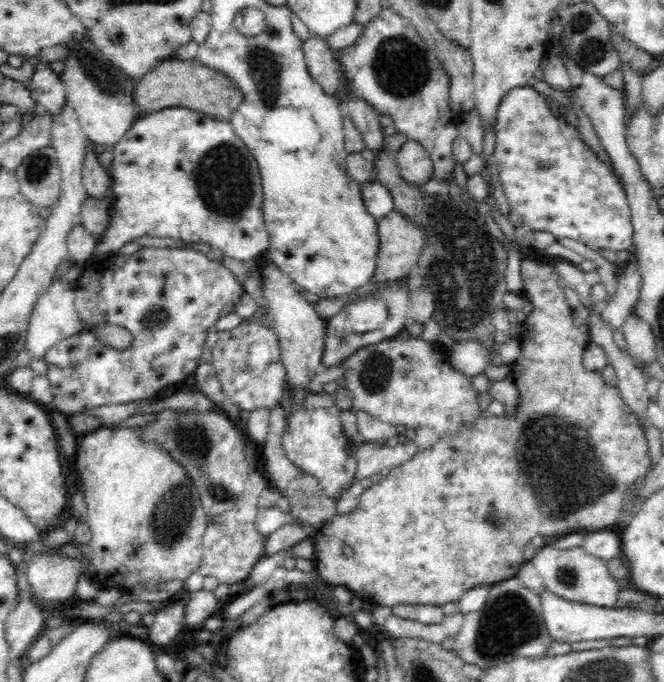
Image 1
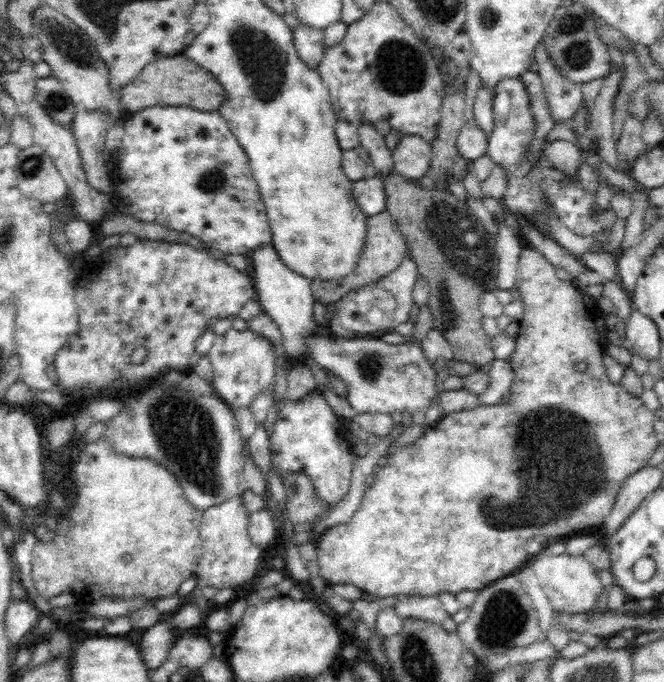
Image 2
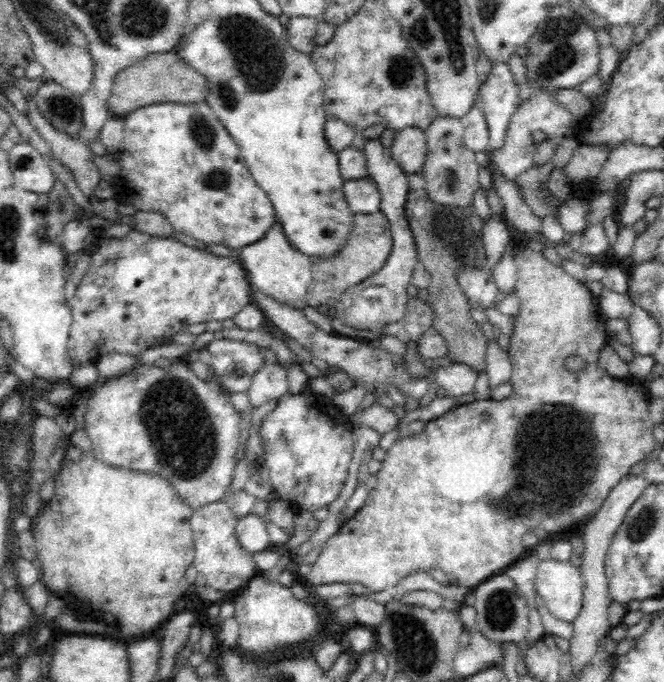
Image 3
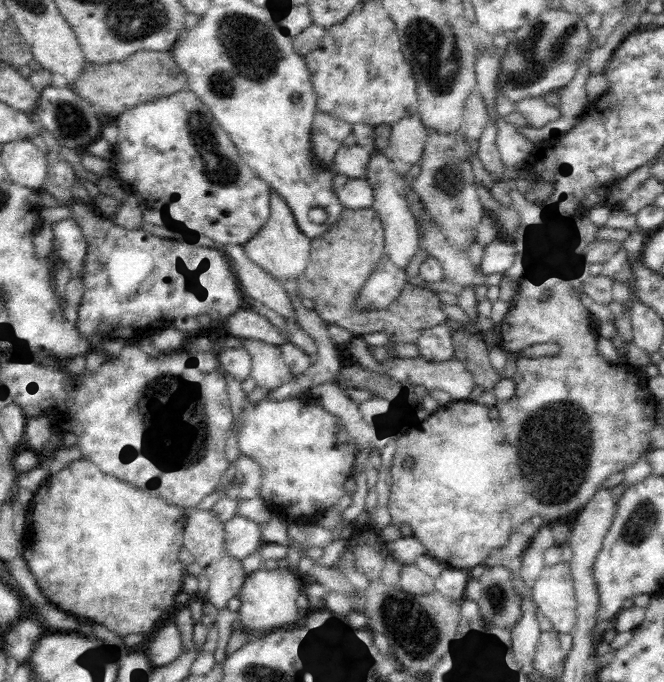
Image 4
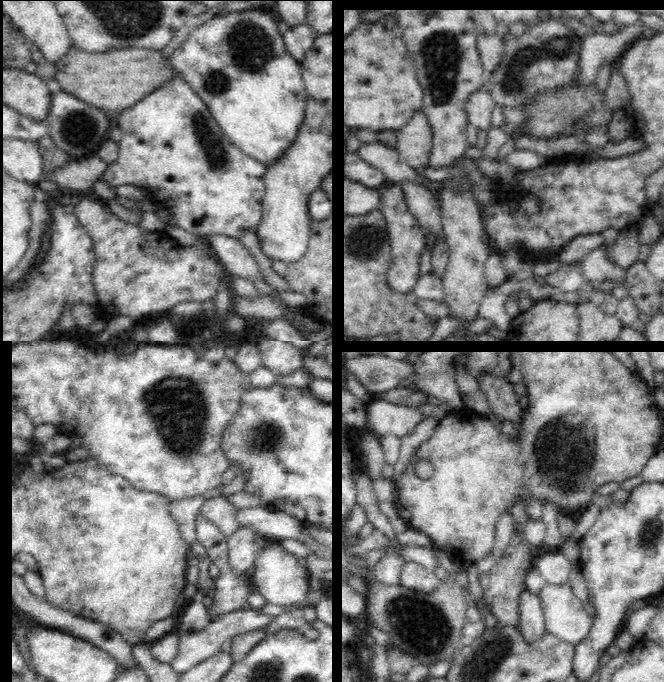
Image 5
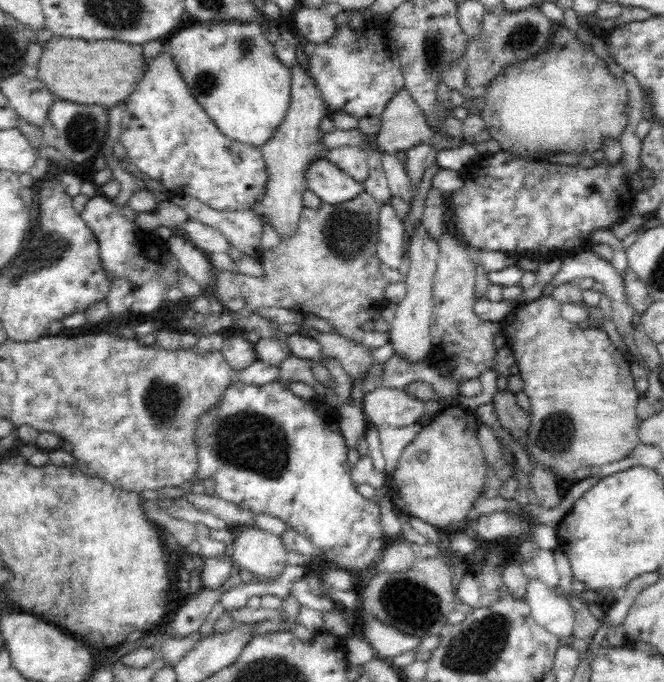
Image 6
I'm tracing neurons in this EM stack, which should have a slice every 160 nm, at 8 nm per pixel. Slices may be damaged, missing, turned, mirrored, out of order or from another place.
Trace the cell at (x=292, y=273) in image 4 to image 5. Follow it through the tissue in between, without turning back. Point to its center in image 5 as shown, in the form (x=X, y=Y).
(x=283, y=235)

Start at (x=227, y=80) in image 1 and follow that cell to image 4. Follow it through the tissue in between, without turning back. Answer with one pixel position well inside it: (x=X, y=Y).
(x=149, y=75)

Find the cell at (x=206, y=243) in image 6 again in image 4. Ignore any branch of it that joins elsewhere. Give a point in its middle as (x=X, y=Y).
(x=257, y=285)

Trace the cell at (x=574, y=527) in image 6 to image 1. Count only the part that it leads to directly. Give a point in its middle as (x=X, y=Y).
(x=663, y=558)

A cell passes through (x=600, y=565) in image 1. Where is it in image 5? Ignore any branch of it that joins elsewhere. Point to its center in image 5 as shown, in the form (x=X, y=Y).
(x=566, y=619)

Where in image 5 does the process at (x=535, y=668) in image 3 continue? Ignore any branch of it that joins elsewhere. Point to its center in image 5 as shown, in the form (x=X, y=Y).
(x=499, y=681)

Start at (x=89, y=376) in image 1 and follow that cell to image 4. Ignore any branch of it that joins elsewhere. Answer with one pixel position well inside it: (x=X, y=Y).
(x=134, y=282)

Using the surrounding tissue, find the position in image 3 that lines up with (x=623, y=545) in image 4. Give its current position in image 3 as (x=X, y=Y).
(x=623, y=545)

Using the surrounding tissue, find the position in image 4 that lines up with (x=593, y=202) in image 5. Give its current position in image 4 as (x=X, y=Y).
(x=582, y=192)

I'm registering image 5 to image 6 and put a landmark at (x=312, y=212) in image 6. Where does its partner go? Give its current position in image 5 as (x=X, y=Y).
(x=314, y=213)

